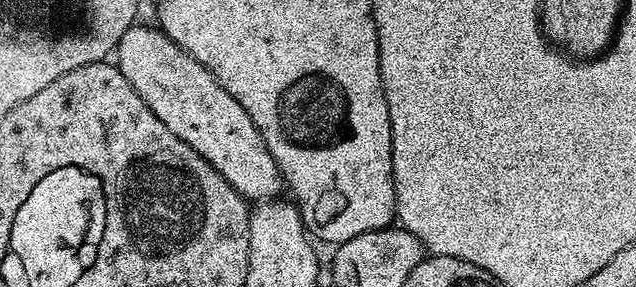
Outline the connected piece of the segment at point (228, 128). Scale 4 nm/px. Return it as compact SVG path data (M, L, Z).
M134 23L117 42L115 66L123 74L123 78L127 78L139 98L143 98L147 106L151 106L155 118L159 118L159 122L163 122L163 126L167 126L171 134L183 138L183 142L187 142L191 150L211 162L211 166L215 166L215 170L219 170L219 174L223 174L226 182L245 197L246 201L269 202L280 197L283 192L281 170L271 150L267 148L267 142L263 142L263 134L259 134L255 122L251 122L251 114L247 114L247 110L243 110L243 106L239 106L239 102L235 102L235 98L231 98L231 94L223 90L223 86L195 57L166 36L160 27L148 28L141 23Z

